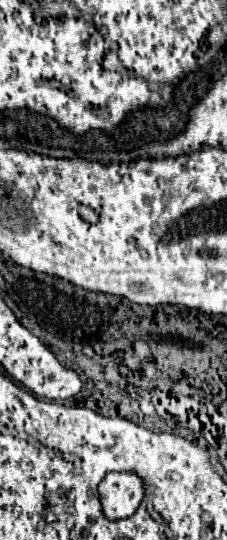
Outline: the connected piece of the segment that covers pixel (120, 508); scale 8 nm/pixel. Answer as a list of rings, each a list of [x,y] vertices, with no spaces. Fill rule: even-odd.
[[[110,472],[98,486],[102,512],[108,520],[130,518],[144,500],[144,480],[136,472]]]

